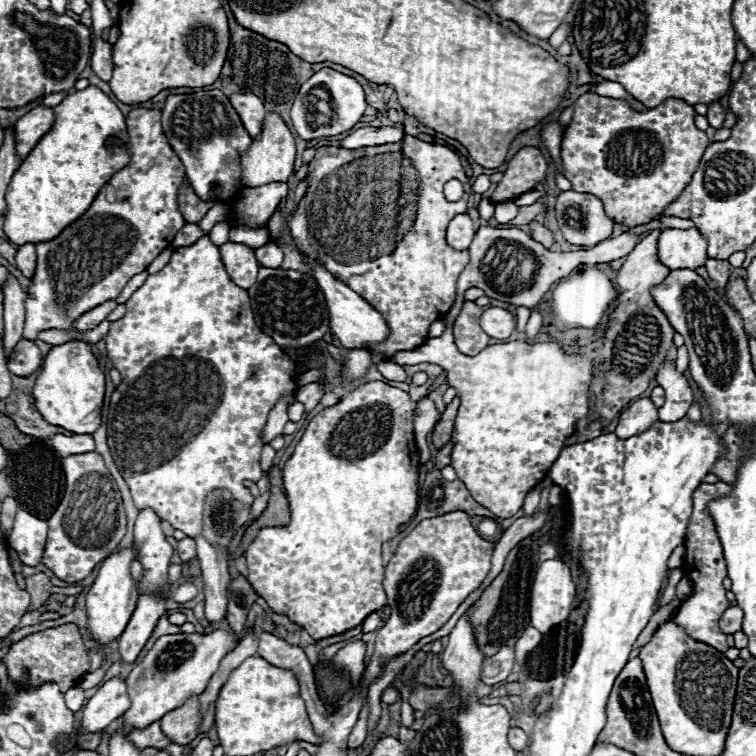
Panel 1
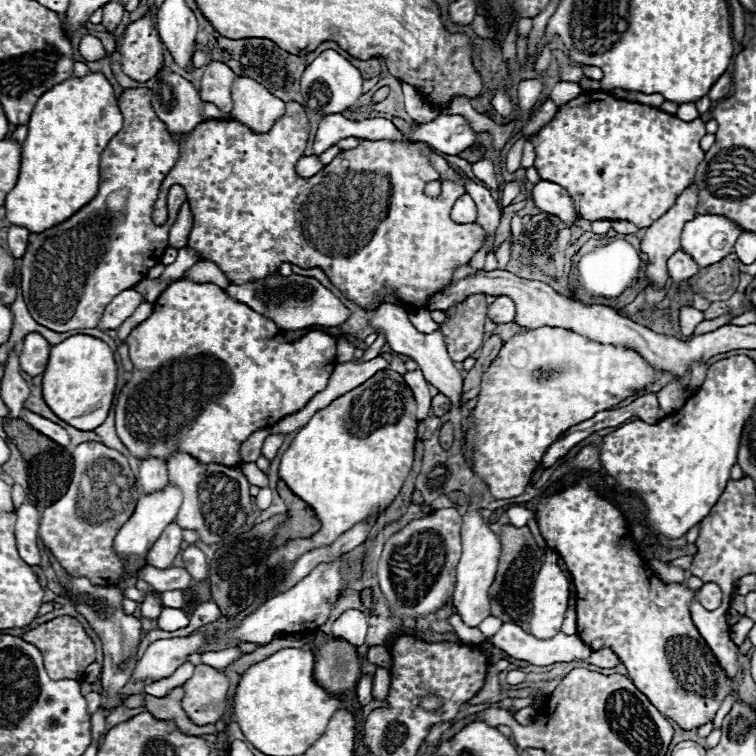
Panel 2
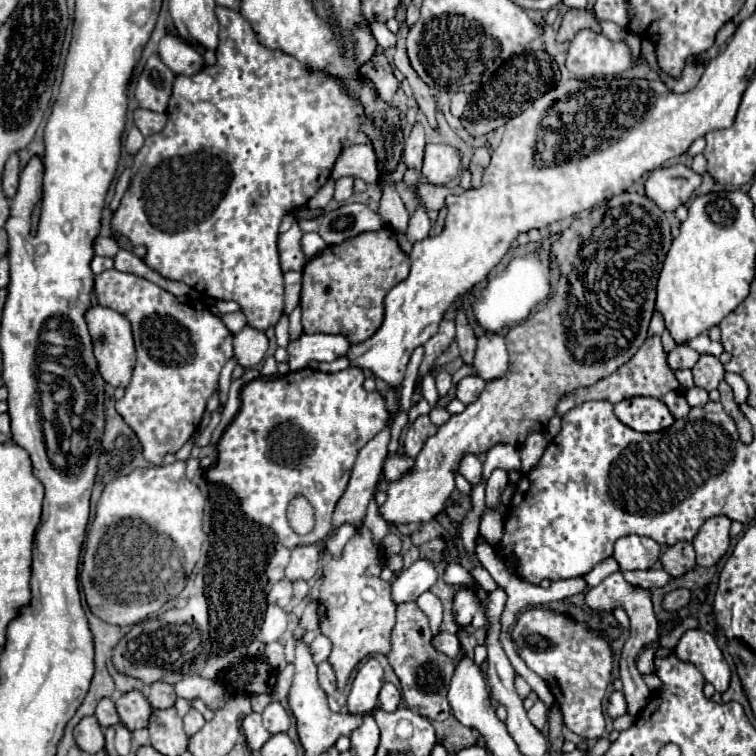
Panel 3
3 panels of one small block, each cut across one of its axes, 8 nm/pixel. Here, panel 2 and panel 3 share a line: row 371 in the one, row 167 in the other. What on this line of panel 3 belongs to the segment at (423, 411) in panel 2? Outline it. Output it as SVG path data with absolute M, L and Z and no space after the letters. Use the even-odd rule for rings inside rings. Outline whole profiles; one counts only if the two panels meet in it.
M416 122L412 126L412 132L406 136L406 144L404 144L404 160L406 166L412 166L416 170L420 170L422 166L422 156L424 156L424 128L420 122Z

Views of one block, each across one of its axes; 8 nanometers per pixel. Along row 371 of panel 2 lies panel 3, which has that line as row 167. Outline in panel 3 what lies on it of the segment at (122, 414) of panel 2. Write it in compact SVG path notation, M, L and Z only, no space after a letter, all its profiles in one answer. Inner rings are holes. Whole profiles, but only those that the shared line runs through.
M216 8L216 16L220 22L220 36L218 36L218 48L216 48L216 64L214 66L204 66L200 72L192 76L176 76L174 86L172 86L172 96L168 102L168 122L162 132L152 134L146 138L144 146L138 150L132 166L132 180L130 186L120 200L120 206L112 214L110 230L112 238L128 238L132 246L146 246L146 256L144 262L146 266L154 268L158 274L170 280L180 280L188 284L190 288L216 298L216 300L234 300L240 304L242 312L248 318L248 326L266 332L270 326L278 322L282 316L282 296L284 296L284 282L282 282L282 270L278 264L278 228L284 218L284 214L292 212L294 208L304 206L330 178L332 166L340 152L352 144L370 144L370 138L364 134L362 124L366 120L364 106L362 102L352 94L352 90L346 90L344 82L338 76L326 74L324 70L312 70L304 66L304 62L296 62L290 54L284 54L282 50L268 50L258 42L258 36L252 28L252 24L236 10L230 8Z

